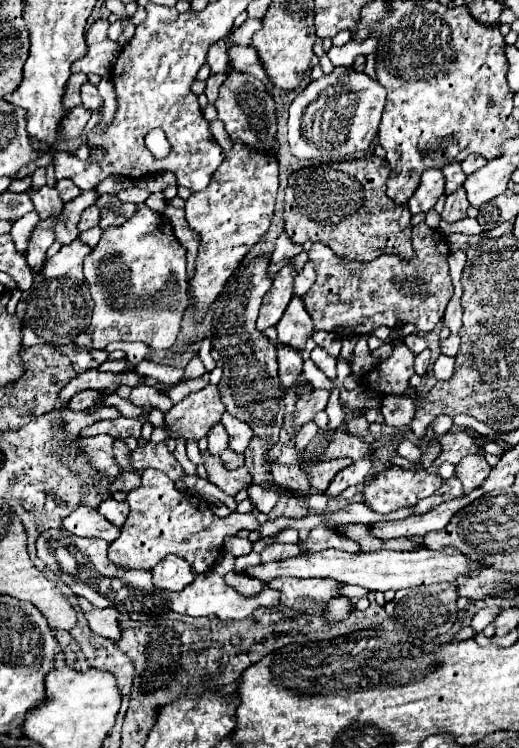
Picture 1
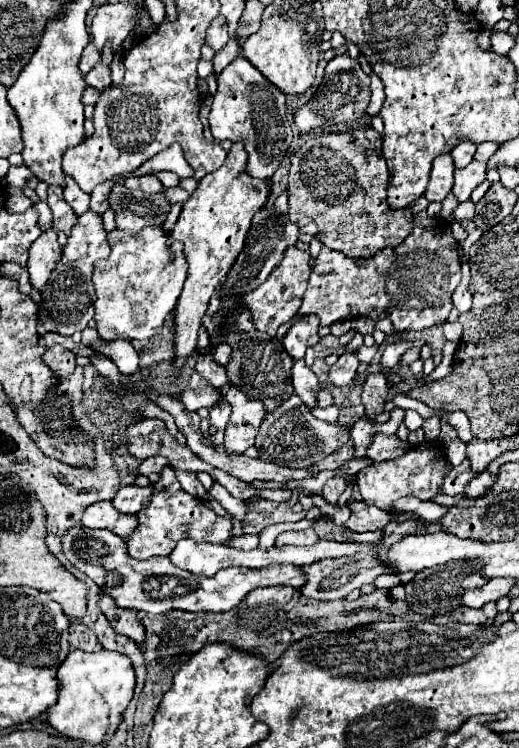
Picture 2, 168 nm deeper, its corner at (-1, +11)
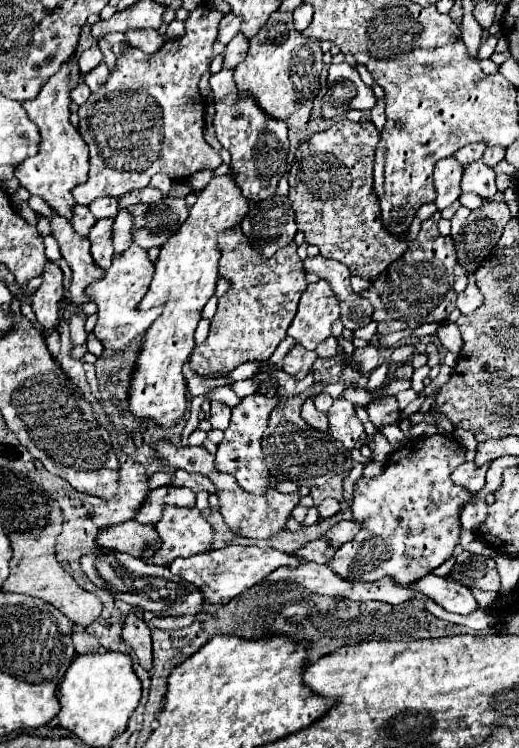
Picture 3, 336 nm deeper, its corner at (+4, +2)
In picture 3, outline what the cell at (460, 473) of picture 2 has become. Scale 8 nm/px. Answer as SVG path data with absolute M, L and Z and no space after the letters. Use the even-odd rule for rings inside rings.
M466 461L464 465L458 465L454 471L452 471L452 481L456 481L456 485L468 489L468 493L478 493L482 487L484 487L484 479L486 479L486 471L488 471L488 465L482 465L482 467L476 467L474 463Z

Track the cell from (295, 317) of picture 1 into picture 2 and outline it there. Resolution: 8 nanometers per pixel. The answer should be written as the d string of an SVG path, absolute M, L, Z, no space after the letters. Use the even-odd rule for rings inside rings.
M305 316L305 320L293 320L291 330L283 338L283 346L293 360L305 358L309 346L319 344L319 320L317 316Z

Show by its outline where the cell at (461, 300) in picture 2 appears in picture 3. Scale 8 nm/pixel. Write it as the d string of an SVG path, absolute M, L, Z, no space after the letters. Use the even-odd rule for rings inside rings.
M470 281L470 283L468 283L468 287L466 287L462 293L458 293L456 309L458 309L462 315L470 315L476 307L480 307L480 305L482 305L482 301L484 301L482 293L480 293L480 291L478 291L478 287Z

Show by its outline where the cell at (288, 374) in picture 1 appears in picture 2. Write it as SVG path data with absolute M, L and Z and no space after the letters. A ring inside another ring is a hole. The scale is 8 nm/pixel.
M295 360L295 364L293 364L293 386L295 386L295 394L309 408L317 406L317 394L319 394L321 386L319 386L317 376L311 372L311 368L305 366L303 360Z

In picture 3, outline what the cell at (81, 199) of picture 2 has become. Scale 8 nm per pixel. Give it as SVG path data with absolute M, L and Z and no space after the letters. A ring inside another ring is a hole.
M74 205L74 207L72 207L72 219L70 219L70 223L72 223L72 227L74 227L74 231L76 231L78 235L86 237L86 235L88 235L88 229L96 223L96 219L94 219L94 215L90 213L88 207L84 207L84 205Z

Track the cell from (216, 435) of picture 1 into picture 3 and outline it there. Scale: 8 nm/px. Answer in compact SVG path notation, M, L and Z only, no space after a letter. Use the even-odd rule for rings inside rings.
M212 401L212 409L210 409L210 425L214 429L226 431L228 429L228 421L230 421L230 407L220 403L220 401Z

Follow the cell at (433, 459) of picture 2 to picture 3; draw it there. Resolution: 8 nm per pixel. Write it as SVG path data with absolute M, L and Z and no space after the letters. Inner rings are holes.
M436 433L416 445L394 451L382 475L374 479L360 477L356 481L354 501L350 509L354 519L364 521L364 527L350 543L338 547L332 561L328 561L328 567L338 577L344 577L348 581L380 581L384 577L392 577L392 581L396 581L398 585L410 585L412 581L418 581L420 577L442 565L446 559L450 559L454 547L458 545L460 533L458 509L472 497L464 487L458 487L450 481L450 473L466 461L464 453L466 449L452 441L452 437Z

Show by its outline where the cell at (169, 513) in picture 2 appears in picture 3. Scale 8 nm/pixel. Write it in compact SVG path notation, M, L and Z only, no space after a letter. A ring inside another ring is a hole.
M166 505L162 509L160 521L154 523L154 529L158 533L160 543L146 547L142 551L142 557L140 557L142 561L148 561L150 565L170 565L170 561L174 561L176 557L192 557L198 553L206 553L206 551L210 551L210 545L214 539L212 525L206 519L202 519L200 511L196 507L182 509L176 505Z

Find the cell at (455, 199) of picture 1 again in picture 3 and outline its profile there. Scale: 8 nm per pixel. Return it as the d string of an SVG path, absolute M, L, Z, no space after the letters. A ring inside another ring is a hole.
M474 161L464 169L464 177L462 177L462 193L476 193L482 197L494 197L496 183L494 183L494 171L484 165L482 161Z

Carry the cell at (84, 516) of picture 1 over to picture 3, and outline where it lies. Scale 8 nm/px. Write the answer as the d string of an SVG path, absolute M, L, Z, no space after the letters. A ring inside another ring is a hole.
M124 521L120 525L108 525L108 529L100 529L96 543L106 549L114 549L120 553L128 553L140 557L140 549L146 545L156 545L156 531L152 525L140 525L136 521Z

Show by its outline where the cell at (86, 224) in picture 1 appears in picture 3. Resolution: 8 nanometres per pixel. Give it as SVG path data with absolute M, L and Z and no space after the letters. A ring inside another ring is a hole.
M98 197L94 199L88 209L92 211L92 215L96 219L104 219L104 217L114 217L118 213L118 199L114 197Z

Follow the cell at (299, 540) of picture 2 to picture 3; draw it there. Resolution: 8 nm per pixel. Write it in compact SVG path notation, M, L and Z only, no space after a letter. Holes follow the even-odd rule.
M324 537L316 539L316 541L308 541L308 545L302 545L294 555L306 559L306 561L314 561L314 563L328 563L330 557L334 555L334 547L324 541Z

